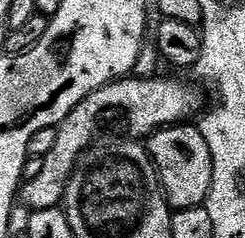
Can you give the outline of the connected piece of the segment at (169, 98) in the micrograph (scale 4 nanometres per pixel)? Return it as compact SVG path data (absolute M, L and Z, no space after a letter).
M155 76L152 80L135 79L114 80L111 84L101 86L101 90L93 90L89 98L85 98L59 123L53 150L42 156L41 174L22 185L21 204L27 210L40 212L62 205L67 183L71 181L71 175L83 159L83 153L96 143L95 131L102 124L127 124L127 132L131 135L128 137L132 141L143 142L157 130L190 121L191 115L200 111L199 92L191 84L183 85L181 81L170 80L167 76Z

